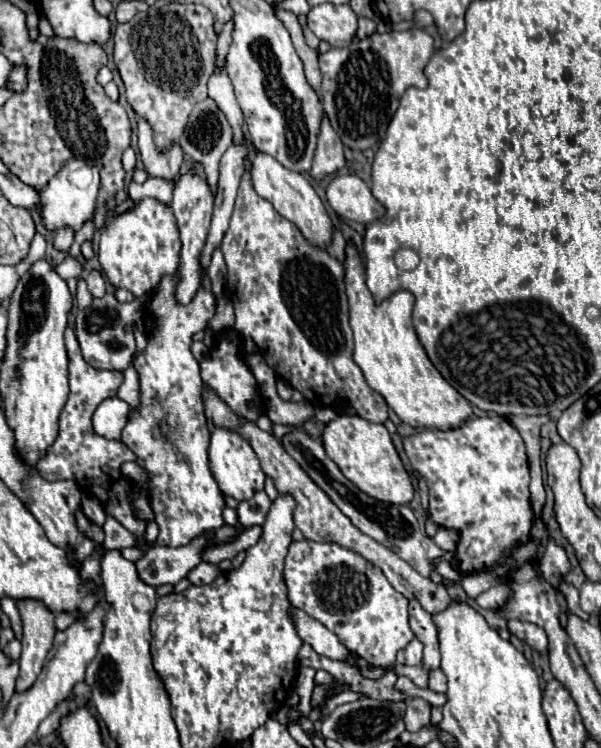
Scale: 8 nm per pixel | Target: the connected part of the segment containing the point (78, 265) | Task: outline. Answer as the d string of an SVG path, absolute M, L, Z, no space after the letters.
M67 256L61 264L55 266L55 272L63 278L63 280L69 280L69 278L79 278L83 274L83 262L77 262L75 258Z

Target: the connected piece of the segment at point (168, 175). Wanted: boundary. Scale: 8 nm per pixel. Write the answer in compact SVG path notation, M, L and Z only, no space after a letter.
M139 120L139 154L147 172L147 178L163 178L169 182L175 182L183 164L183 152L181 146L169 148L169 152L161 154L157 152L157 146L153 144L153 130L145 120Z

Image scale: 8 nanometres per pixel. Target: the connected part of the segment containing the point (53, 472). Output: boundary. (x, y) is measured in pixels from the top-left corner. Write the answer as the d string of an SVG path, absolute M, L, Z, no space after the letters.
M67 328L67 332L65 332L65 346L69 352L69 386L71 386L71 392L69 392L69 400L67 400L67 404L61 412L61 418L59 418L59 436L53 442L53 446L49 448L49 452L45 454L45 458L39 460L37 472L41 474L43 480L49 480L49 482L73 478L81 488L91 492L103 504L103 508L109 516L113 516L129 532L133 532L137 536L137 540L141 540L137 544L137 548L145 550L151 546L151 544L143 542L147 522L143 518L135 516L133 506L131 506L133 482L127 476L123 476L123 472L121 472L121 464L131 462L137 456L123 442L101 438L99 434L95 434L95 430L91 426L91 416L93 416L95 408L105 398L117 396L117 390L123 382L123 372L119 372L119 370L97 370L97 368L89 366L81 356L81 348L79 348L79 342L75 338L73 328Z

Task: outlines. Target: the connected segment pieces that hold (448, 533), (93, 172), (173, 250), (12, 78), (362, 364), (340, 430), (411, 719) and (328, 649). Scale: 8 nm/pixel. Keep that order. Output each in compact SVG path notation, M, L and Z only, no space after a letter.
M439 526L437 534L433 536L433 542L435 542L441 550L451 550L451 552L457 548L457 540L459 540L457 530L445 528L445 526Z
M69 160L69 164L65 164L65 168L61 168L61 172L53 176L43 190L37 190L41 224L51 232L57 232L61 228L71 228L77 232L83 226L83 222L89 220L95 212L99 184L101 182L97 168L85 164L83 160Z
M143 198L133 210L115 216L99 238L99 262L103 272L115 288L131 290L135 296L155 290L163 276L173 274L179 250L181 240L177 240L173 212L169 212L169 206L157 202L155 198Z
M13 68L11 74L9 74L7 86L9 86L13 92L19 92L21 88L25 88L25 76L27 76L25 68Z
M347 242L345 246L343 268L345 292L349 298L349 324L355 334L353 360L363 370L367 384L413 428L455 428L461 420L467 420L473 414L471 404L431 364L413 330L411 310L415 296L407 290L399 290L377 304L365 286L365 264L353 242Z
M341 414L323 426L321 442L327 456L339 466L343 476L351 480L361 492L381 502L407 504L413 498L413 484L403 468L391 436L383 424L371 424L359 416Z
M413 698L409 702L409 708L405 712L405 724L409 732L419 732L423 726L429 724L429 712L431 712L431 704L427 704L425 700Z
M293 608L293 616L295 616L295 626L297 626L301 640L311 644L315 652L319 652L321 656L333 658L333 660L347 660L349 664L355 664L349 658L351 652L323 624L317 624L317 620L313 620L311 616L305 616L305 612L297 608Z

